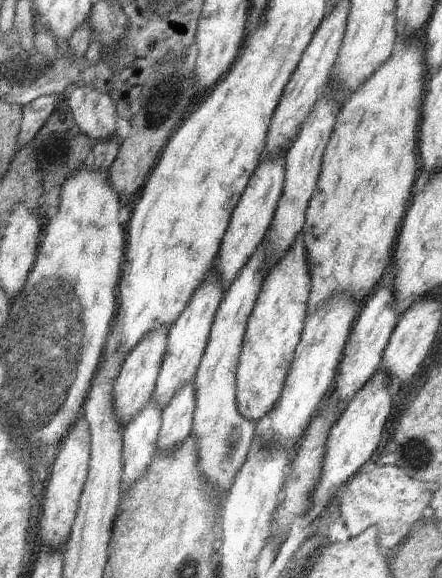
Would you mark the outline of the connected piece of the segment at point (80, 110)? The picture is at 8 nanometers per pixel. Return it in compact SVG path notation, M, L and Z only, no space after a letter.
M78 84L65 93L63 100L71 110L75 125L85 137L93 141L105 141L116 134L118 113L115 111L115 102L109 97L109 93L103 93L91 84Z

